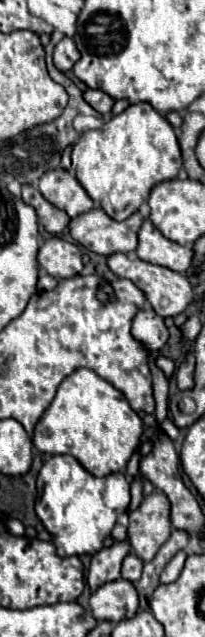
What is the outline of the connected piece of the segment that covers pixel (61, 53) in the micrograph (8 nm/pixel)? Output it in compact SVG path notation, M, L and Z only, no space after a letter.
M63 38L63 40L55 46L53 62L55 62L55 68L57 68L57 70L69 72L79 58L81 58L81 54L79 54L79 50L75 48L75 42L73 42L71 38Z

